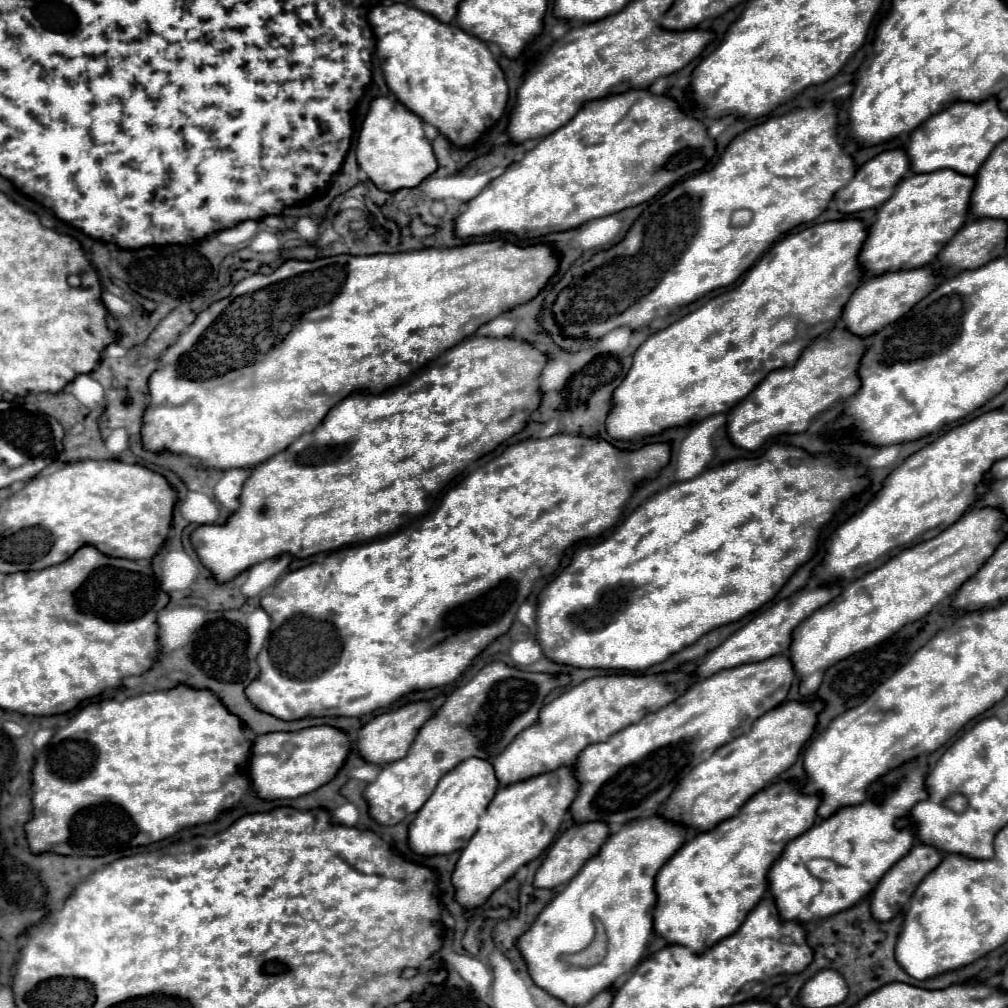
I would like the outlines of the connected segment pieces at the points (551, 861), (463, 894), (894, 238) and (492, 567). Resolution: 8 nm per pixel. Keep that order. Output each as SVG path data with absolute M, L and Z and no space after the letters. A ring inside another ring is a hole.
M591 821L591 823L575 823L573 827L569 827L555 843L553 847L549 849L543 865L539 867L537 875L535 875L535 887L541 887L541 889L559 889L563 885L567 885L575 875L577 871L589 861L593 859L601 845L607 841L609 837L609 825L605 825L603 821Z
M563 765L553 773L543 773L541 777L533 777L533 781L507 785L495 793L487 813L481 817L477 833L461 851L453 871L453 885L457 889L455 899L467 911L481 907L487 897L509 877L513 877L521 865L533 861L551 845L565 813L577 797L579 785L581 783L577 781L573 767Z
M953 169L925 173L925 177L909 173L897 185L893 197L879 209L877 221L869 227L869 237L859 255L863 269L879 275L885 271L915 269L933 263L967 221L969 193L973 193L973 177L961 177L961 173L953 173Z
M559 433L559 435L553 435L549 439L527 439L527 441L519 441L515 445L509 445L491 463L487 463L485 467L479 467L469 477L465 477L457 487L453 487L443 497L441 505L433 513L417 519L413 525L409 525L409 527L405 527L393 535L369 541L369 543L349 545L345 549L341 547L341 549L329 553L321 563L309 563L301 569L287 573L273 587L273 591L261 599L261 607L271 617L271 635L269 635L267 643L263 645L261 653L257 655L257 663L261 667L261 677L245 689L249 701L257 709L271 713L271 715L285 719L285 721L293 721L293 719L301 719L301 717L323 717L323 715L325 717L333 717L333 715L357 717L357 715L371 713L371 711L381 709L381 707L389 707L391 703L399 701L401 697L405 697L411 691L431 689L431 687L453 683L493 639L497 639L499 635L505 635L509 631L511 623L515 621L517 609L527 601L535 583L543 577L553 575L559 569L565 551L579 541L595 539L595 537L601 537L605 531L609 531L619 521L623 507L625 507L627 499L633 495L633 491L643 481L655 479L657 473L663 467L667 467L669 459L671 459L671 443L649 443L649 445L643 445L641 449L635 449L635 451L623 451L601 437L577 437L577 435L569 435L569 433Z

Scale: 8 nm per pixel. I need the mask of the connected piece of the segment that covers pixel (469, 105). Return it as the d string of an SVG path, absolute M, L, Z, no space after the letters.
M395 3L391 7L375 7L369 13L369 23L377 37L377 57L381 59L383 75L391 93L411 113L417 113L417 117L421 117L425 123L431 123L451 143L457 147L471 147L503 117L509 101L509 87L499 63L483 41L467 35L455 23L445 25L435 17L403 3Z

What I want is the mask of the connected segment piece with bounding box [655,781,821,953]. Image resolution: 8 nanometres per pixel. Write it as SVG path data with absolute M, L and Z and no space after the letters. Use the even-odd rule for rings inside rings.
M777 781L753 795L735 817L725 819L717 827L701 831L685 841L655 877L655 891L659 897L655 907L655 931L659 931L659 935L669 943L689 947L695 953L701 953L717 941L733 935L745 921L747 913L767 893L769 869L783 853L785 845L815 825L819 803L821 795L803 793L797 781Z

